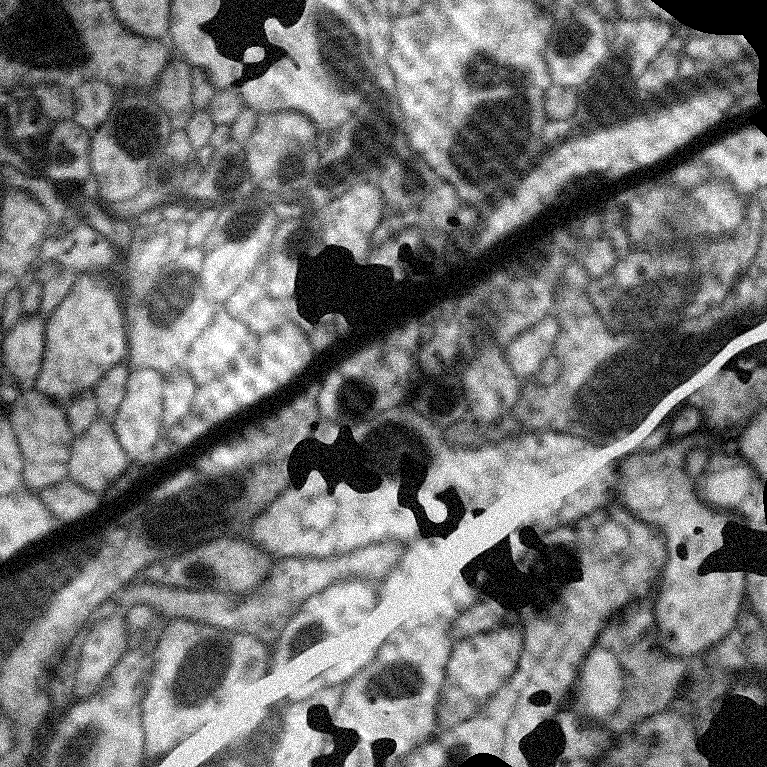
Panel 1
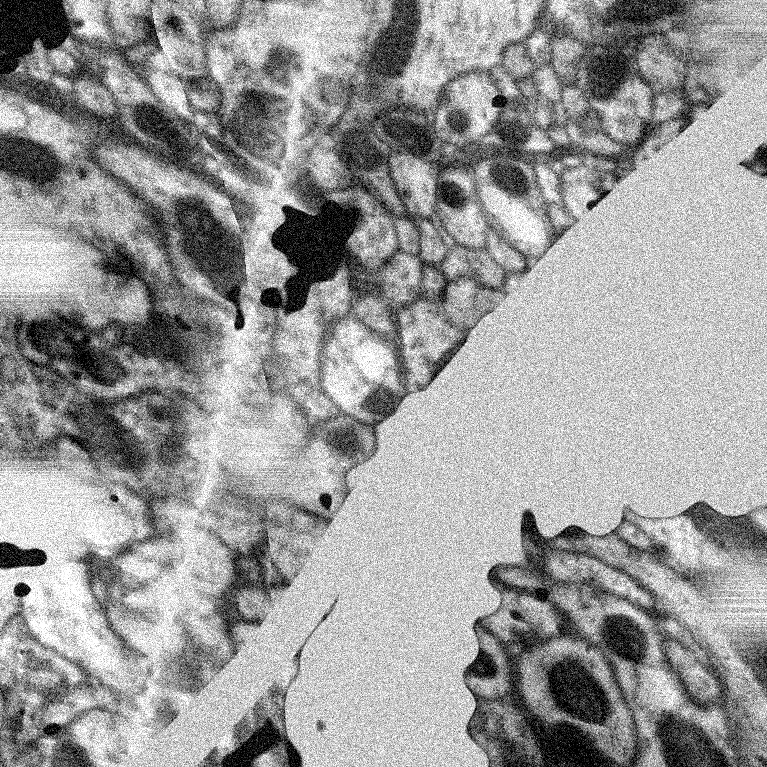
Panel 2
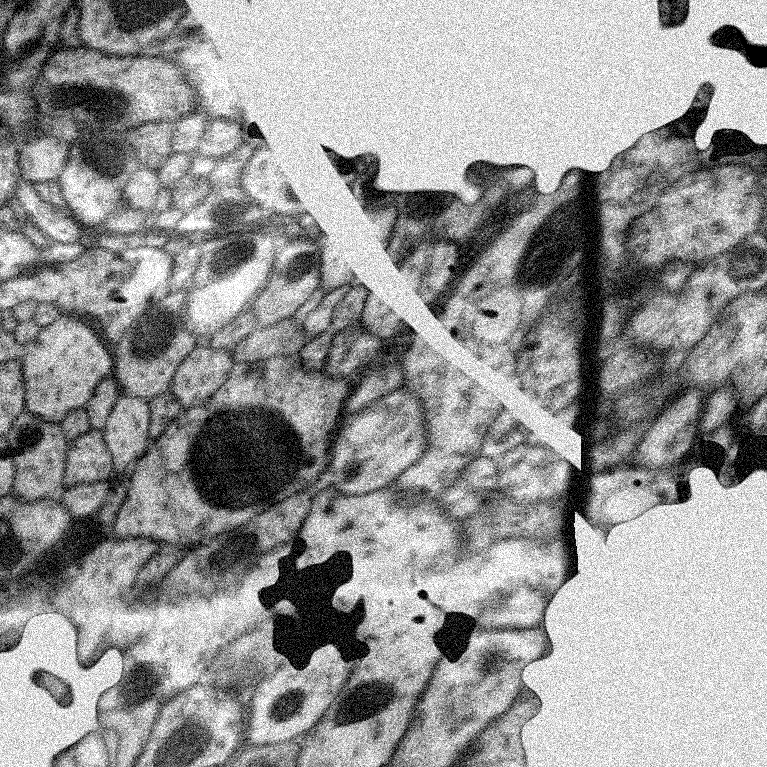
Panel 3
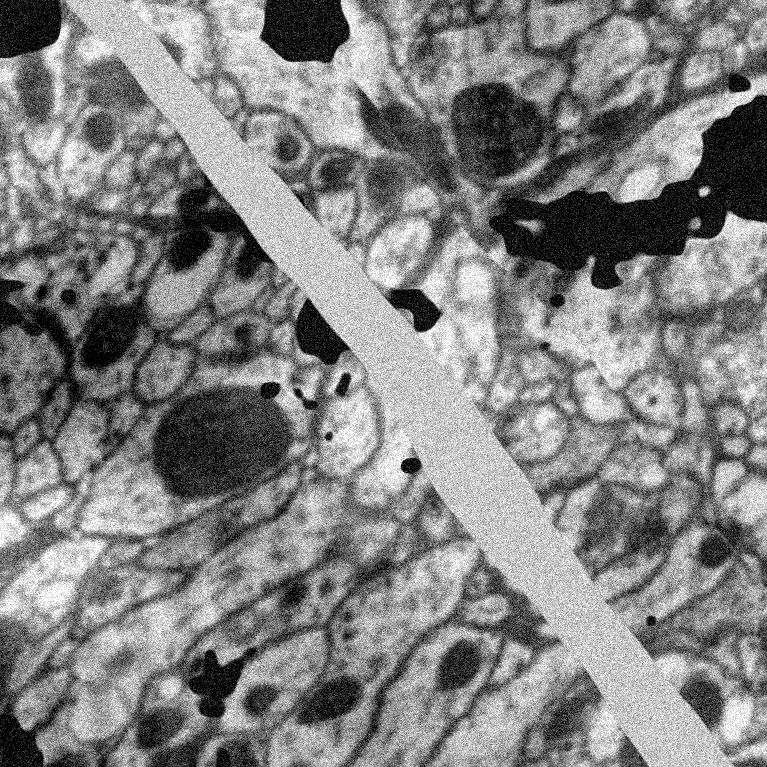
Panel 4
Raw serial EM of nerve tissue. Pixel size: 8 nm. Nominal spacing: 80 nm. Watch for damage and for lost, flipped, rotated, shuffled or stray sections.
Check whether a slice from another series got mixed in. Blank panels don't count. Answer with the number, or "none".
none

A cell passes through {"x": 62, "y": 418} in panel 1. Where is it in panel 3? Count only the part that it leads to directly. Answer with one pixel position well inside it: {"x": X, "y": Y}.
{"x": 37, "y": 445}

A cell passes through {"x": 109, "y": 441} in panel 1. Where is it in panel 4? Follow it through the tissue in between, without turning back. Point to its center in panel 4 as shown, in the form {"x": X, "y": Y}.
{"x": 40, "y": 469}

